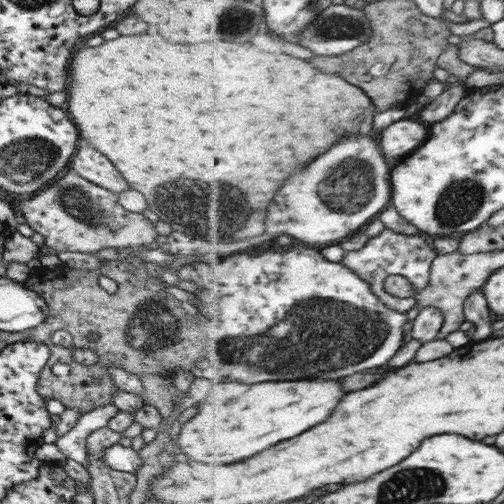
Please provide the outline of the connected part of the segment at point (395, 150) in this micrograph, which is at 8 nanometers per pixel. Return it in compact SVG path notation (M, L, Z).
M417 118L404 119L389 126L381 136L381 147L387 157L410 156L428 140L428 126L414 122Z

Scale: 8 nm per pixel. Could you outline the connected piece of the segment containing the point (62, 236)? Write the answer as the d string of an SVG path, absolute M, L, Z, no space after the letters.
M68 172L62 175L56 183L30 199L18 199L18 210L26 218L26 225L30 226L34 233L39 233L45 238L45 245L51 254L58 254L64 251L96 253L103 248L124 248L132 246L153 246L153 242L158 240L158 233L154 223L146 219L143 214L136 214L120 206L119 195L110 190L106 190L77 173Z

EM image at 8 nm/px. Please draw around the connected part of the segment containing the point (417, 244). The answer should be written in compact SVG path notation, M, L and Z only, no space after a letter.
M387 229L384 234L372 239L363 249L347 251L342 261L362 275L362 278L366 278L372 283L373 290L381 298L381 302L385 302L394 310L410 312L418 305L418 300L415 297L399 298L390 294L386 290L386 278L392 274L400 274L408 278L416 290L424 290L430 286L433 264L439 255L439 252L428 244L426 238L400 234L397 231Z

